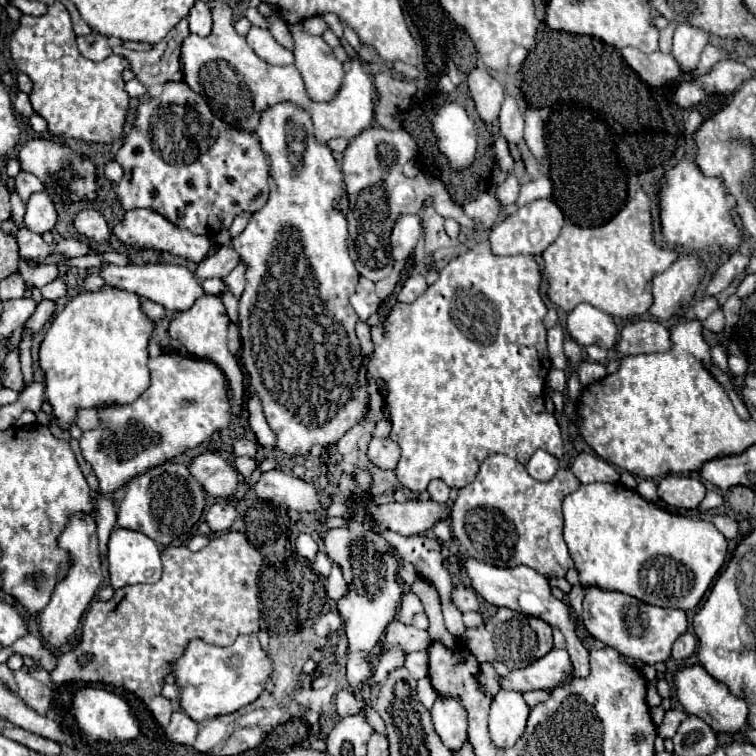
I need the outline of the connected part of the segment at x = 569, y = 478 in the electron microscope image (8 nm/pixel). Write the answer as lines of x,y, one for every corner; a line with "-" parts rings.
505,454
489,456
479,472
477,478
459,490
459,498
453,504
451,512
451,528
455,538
461,542
461,546
469,552
471,558
493,564
499,568
513,568
513,566
529,566
543,574
545,578
563,578
567,570
573,566
573,560
569,556
567,544
563,540
563,514
561,504
563,498
579,488
579,480
575,474
567,468
559,468
557,474
549,482
539,482
529,476
525,466

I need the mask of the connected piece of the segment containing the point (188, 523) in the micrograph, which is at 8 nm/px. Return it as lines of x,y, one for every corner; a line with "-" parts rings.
165,462
131,480
119,504
117,524
121,528
147,532
147,536
151,536
155,542
167,546
175,538
185,534
193,524
199,522
203,508
205,508
205,490
191,476
189,468
179,462

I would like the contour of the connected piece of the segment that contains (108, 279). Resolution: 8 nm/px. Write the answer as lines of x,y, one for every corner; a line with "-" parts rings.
105,264
99,272
99,276
105,280
105,284
123,288
129,292
135,292
143,298
149,298
161,306
165,306
171,312
183,312
189,310
191,304
203,296
201,282
195,278
193,272
189,272
185,266
175,266
175,264
133,264
133,266
115,266
115,264

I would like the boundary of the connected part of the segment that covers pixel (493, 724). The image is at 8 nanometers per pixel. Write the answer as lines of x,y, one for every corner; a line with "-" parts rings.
499,690
489,712
489,734
495,748
511,748
521,738
529,710
521,692

